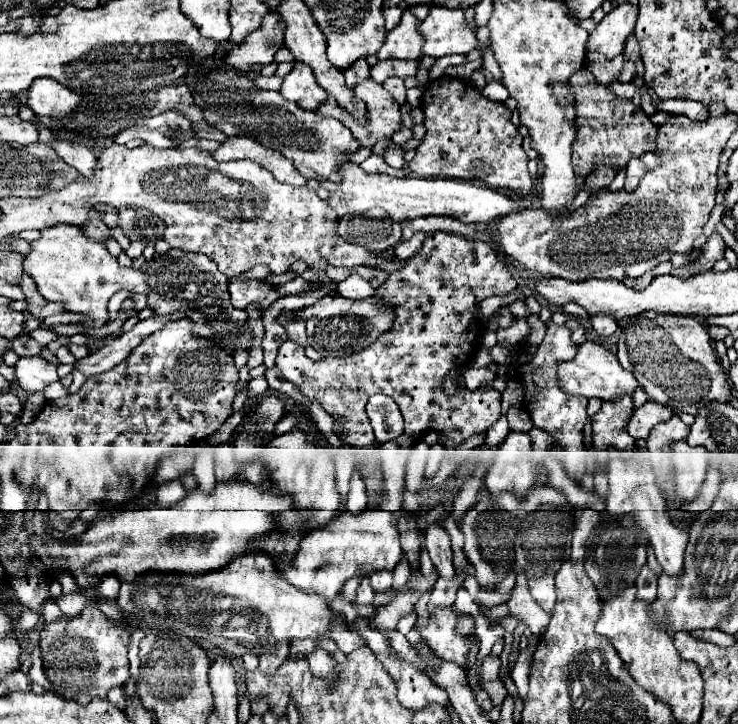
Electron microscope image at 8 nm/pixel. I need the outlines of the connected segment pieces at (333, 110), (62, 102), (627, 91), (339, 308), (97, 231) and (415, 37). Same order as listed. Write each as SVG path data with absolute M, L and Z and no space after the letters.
M366 79L358 87L354 87L354 95L360 97L368 107L368 125L360 125L358 121L354 121L354 117L340 109L332 97L328 97L326 105L322 105L322 109L316 109L314 113L342 119L352 129L360 147L374 147L378 141L390 139L402 127L400 103L394 101L380 83Z
M38 77L28 89L28 107L38 117L64 117L78 107L80 97L50 77Z
M614 79L614 81L610 83L610 89L612 89L618 97L634 97L636 93L640 93L640 91L646 89L646 87L638 87L638 85L634 85L634 83L620 83L618 79Z
M326 295L314 305L306 307L300 317L306 323L306 329L310 333L310 345L318 349L324 357L346 357L354 353L356 349L364 349L372 345L382 333L392 329L392 323L396 319L396 313L390 305L380 301L378 297L368 297L362 301L350 301L342 295Z
M94 211L92 213L92 217L90 217L90 221L86 223L86 225L82 225L80 227L82 231L86 231L86 235L90 237L90 239L94 239L94 241L106 241L106 237L110 235L110 229L100 221L100 217L98 217L98 213Z
M406 9L398 27L386 33L384 45L376 53L378 61L386 59L418 59L422 49L422 35L416 31L418 19Z

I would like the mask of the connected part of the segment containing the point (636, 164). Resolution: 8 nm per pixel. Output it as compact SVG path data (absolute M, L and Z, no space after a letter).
M632 159L632 161L628 163L628 167L626 167L624 189L626 189L626 191L636 189L636 187L638 187L638 181L640 181L644 175L646 175L644 163L642 163L640 159Z

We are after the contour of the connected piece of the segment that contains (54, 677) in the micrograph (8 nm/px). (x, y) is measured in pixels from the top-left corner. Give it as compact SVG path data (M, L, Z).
M86 607L70 621L48 623L40 633L40 653L44 659L44 673L54 685L54 693L66 699L106 697L112 687L121 687L130 678L126 663L130 627L114 625L96 607Z

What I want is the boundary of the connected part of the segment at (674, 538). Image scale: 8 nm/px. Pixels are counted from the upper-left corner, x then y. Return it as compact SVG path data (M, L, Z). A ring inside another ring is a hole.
M642 511L634 515L636 523L650 535L656 559L668 577L680 577L684 571L684 551L688 533L678 531L664 511Z

